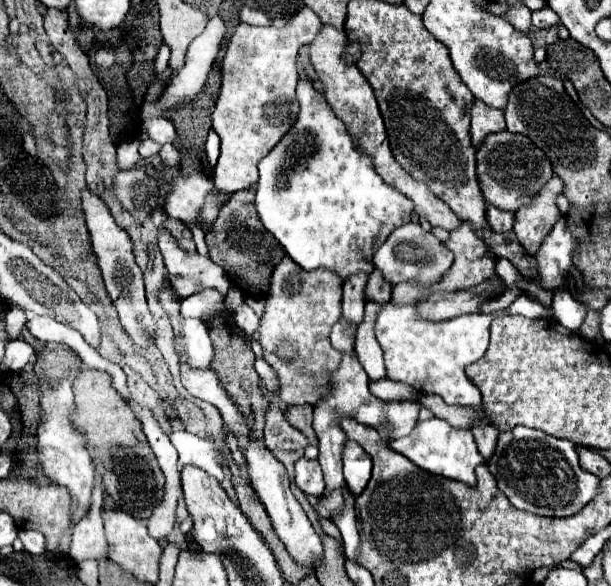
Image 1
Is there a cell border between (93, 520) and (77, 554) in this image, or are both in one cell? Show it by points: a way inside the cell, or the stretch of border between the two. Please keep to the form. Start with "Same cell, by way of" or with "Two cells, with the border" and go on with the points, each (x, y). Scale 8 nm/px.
Same cell, by way of (89, 538)

